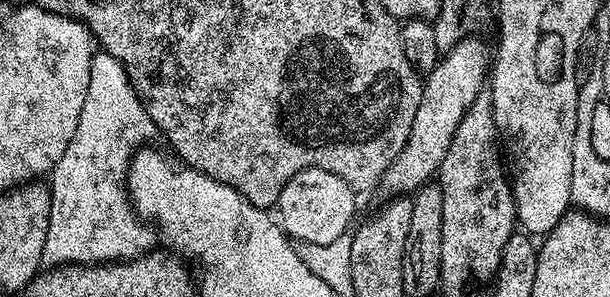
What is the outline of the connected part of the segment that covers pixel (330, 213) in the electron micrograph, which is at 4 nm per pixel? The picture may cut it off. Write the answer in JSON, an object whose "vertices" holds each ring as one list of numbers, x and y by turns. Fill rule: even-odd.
{"vertices":[[311,167,302,173,294,173,294,177,286,181,276,202,280,211,278,222,285,235,297,244,330,245,330,241,338,241,338,237,349,234,353,226,352,218,356,215,356,199,357,192,346,181,342,181,342,177,326,169]]}

